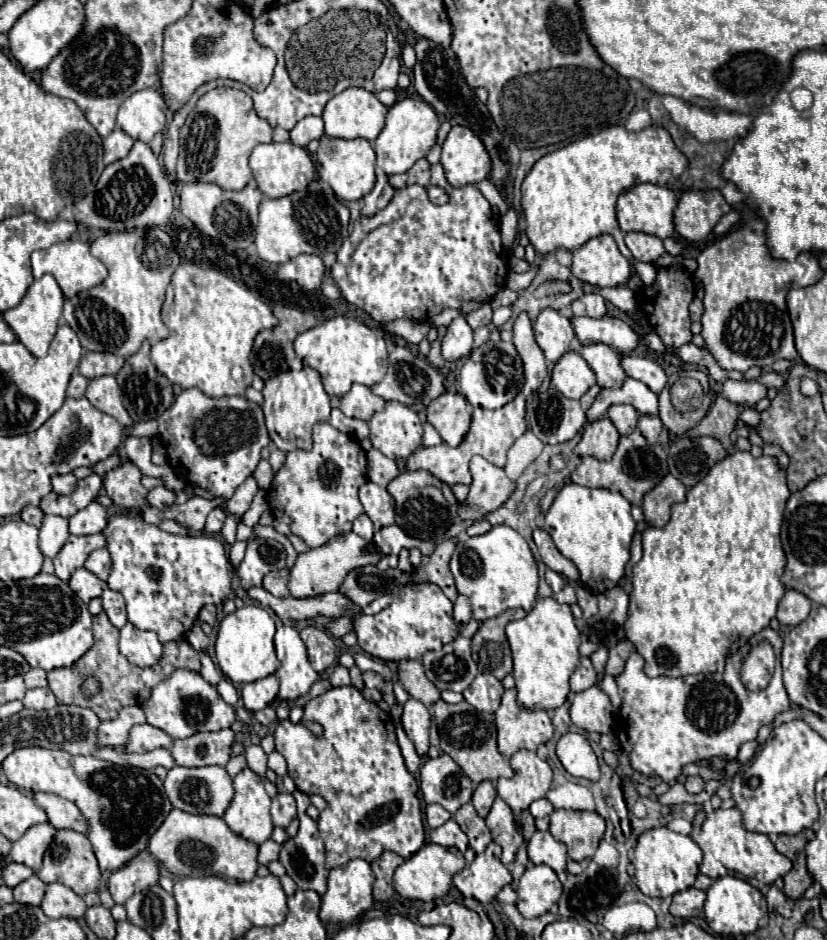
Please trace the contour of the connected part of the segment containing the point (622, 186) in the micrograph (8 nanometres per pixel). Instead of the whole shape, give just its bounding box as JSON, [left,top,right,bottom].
[522,126,688,284]

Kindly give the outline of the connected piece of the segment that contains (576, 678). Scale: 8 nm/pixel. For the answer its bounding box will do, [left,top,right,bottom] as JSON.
[570,658,596,692]

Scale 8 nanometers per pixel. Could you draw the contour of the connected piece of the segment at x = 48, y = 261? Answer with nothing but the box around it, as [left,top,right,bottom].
[32,240,108,298]

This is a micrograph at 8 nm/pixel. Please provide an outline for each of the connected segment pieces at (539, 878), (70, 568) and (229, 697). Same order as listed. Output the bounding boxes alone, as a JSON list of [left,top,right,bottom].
[[518,864,562,918],[54,534,104,580],[216,678,238,706]]

